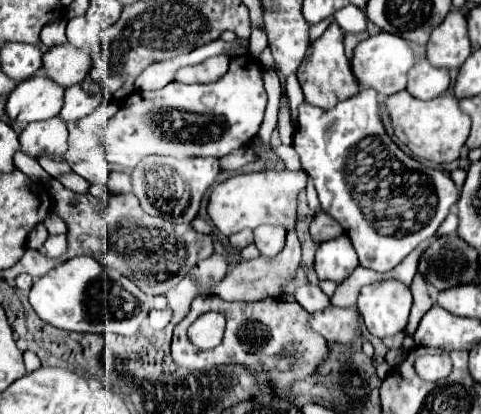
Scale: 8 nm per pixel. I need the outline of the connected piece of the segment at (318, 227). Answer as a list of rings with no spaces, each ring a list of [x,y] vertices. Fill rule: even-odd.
[[[319,211],[315,215],[315,219],[311,221],[311,237],[317,241],[317,243],[323,243],[323,241],[329,241],[329,239],[335,239],[339,235],[343,235],[343,227],[331,217],[327,215],[325,211]]]

